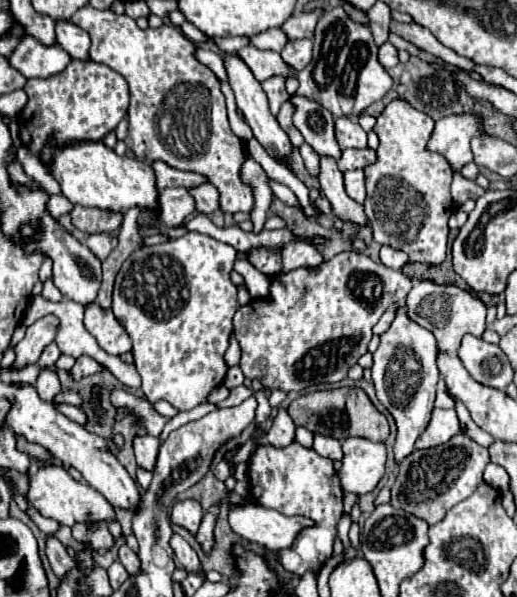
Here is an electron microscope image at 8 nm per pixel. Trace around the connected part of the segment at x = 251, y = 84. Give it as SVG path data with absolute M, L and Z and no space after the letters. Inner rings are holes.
M230 54L230 56L226 58L226 70L228 70L230 86L232 86L234 96L236 96L236 104L238 104L238 108L242 110L246 122L250 124L250 128L252 128L252 132L254 132L254 138L262 144L262 148L264 148L276 162L280 162L280 160L284 160L284 158L290 160L290 154L292 154L294 146L292 146L288 134L280 128L278 120L272 116L272 112L270 112L270 108L268 108L266 92L262 92L260 82L252 76L250 68L248 68L236 54Z

